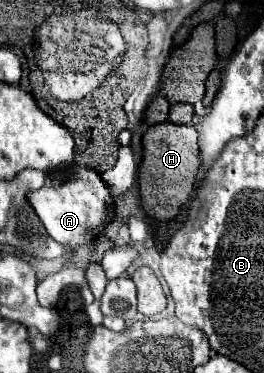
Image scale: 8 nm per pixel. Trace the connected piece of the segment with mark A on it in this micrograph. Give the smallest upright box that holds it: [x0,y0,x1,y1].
[29,165,113,307]

